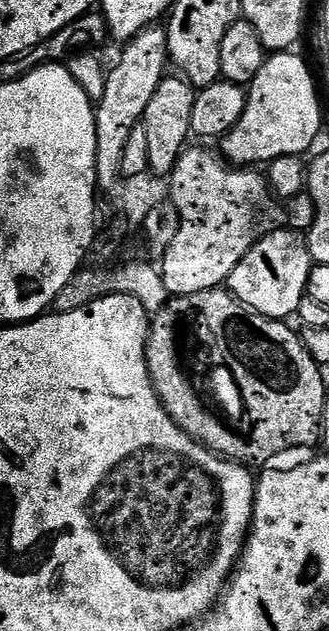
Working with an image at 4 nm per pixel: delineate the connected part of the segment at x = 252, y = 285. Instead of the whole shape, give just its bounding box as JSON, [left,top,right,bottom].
[225,228,312,320]

